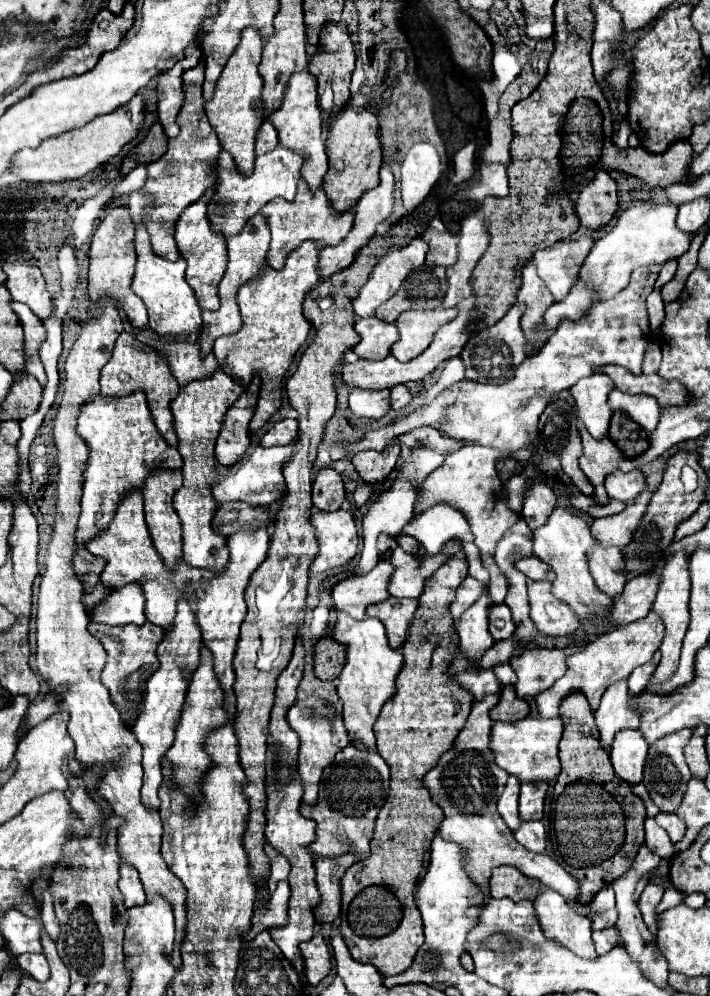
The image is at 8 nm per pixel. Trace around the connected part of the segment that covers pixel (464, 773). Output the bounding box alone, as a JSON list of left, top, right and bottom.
[424,696,580,904]

